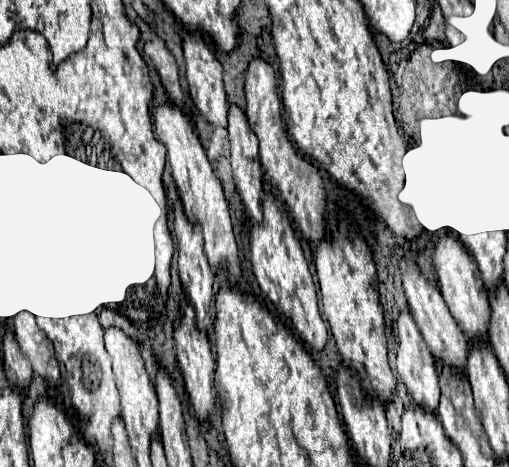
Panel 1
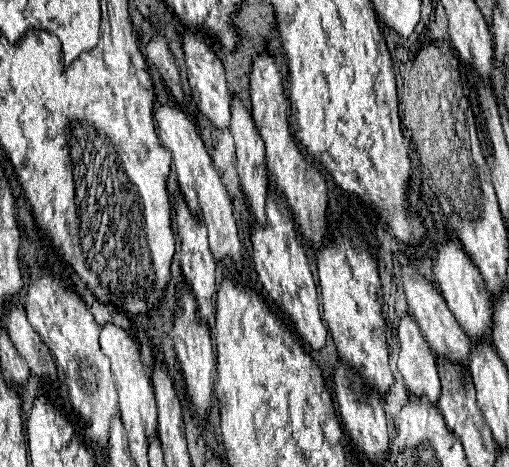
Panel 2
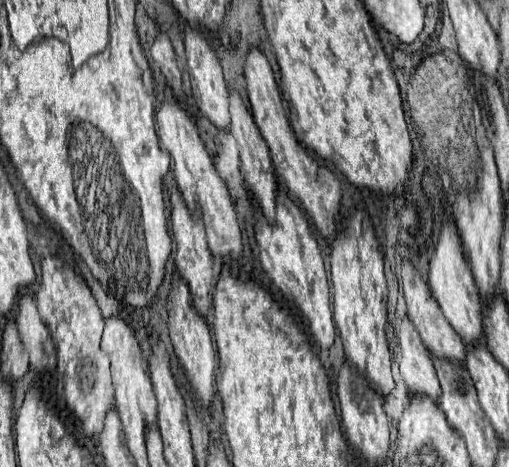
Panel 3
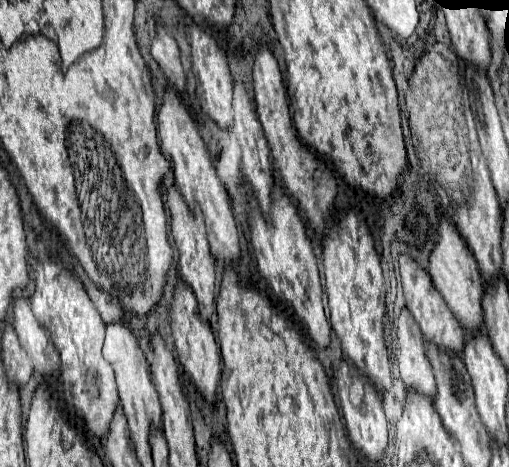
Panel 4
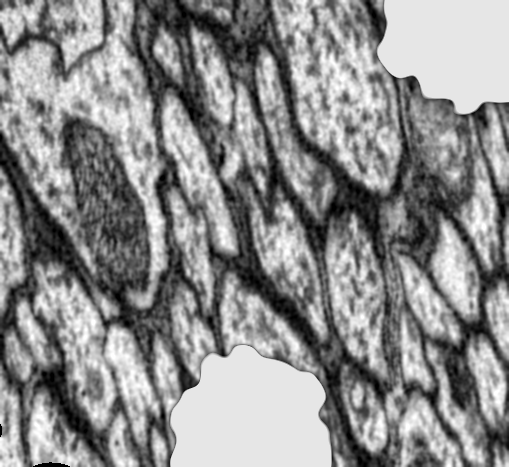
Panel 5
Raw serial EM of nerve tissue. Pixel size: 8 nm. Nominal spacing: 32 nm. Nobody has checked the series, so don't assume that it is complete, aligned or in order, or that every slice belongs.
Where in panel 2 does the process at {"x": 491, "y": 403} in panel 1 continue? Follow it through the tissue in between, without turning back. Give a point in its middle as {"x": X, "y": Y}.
{"x": 493, "y": 383}

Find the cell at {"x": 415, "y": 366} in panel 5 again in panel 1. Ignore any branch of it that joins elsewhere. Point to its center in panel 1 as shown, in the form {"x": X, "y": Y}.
{"x": 416, "y": 367}

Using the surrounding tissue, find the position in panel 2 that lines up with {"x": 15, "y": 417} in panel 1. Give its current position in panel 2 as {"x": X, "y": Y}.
{"x": 12, "y": 418}

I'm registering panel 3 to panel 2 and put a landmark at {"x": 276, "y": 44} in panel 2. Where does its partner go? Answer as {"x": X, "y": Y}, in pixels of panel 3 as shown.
{"x": 264, "y": 41}

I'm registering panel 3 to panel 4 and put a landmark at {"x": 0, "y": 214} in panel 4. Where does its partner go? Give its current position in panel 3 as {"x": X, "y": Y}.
{"x": 0, "y": 210}

